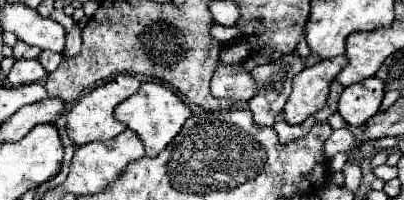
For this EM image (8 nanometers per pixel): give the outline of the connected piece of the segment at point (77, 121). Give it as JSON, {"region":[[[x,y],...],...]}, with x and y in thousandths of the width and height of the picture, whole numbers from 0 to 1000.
{"region":[[[295,370],[280,400],[270,400],[265,420],[225,450],[210,480],[200,480],[191,500],[191,520],[176,540],[176,560],[166,570],[171,690],[191,730],[205,730],[205,720],[220,720],[220,710],[235,710],[235,700],[275,700],[290,670],[300,670],[309,650],[309,620],[300,620],[295,600],[285,600],[280,550],[285,550],[290,520],[300,520],[304,500],[314,500],[319,480],[329,480],[344,450],[344,430],[349,430],[344,390],[334,390],[324,370]]]}

